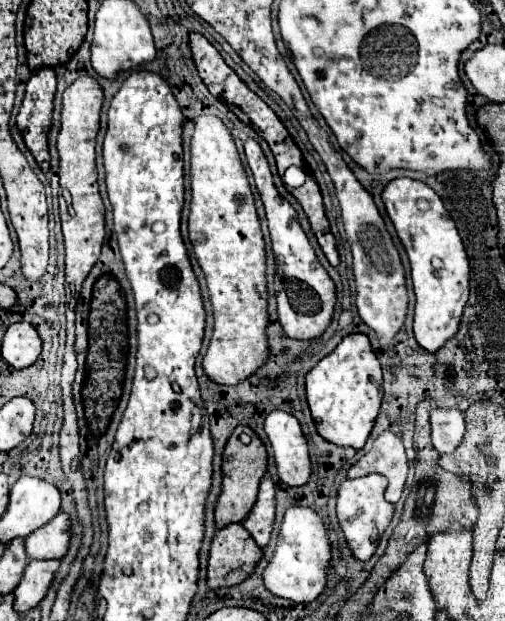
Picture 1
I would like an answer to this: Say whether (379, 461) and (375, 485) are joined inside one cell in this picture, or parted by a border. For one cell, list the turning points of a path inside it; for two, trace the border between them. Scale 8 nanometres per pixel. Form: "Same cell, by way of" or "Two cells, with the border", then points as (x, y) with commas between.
Two cells, with the border (348, 479), (362, 478), (374, 473), (384, 476), (388, 480), (386, 493), (384, 493), (385, 498), (387, 502), (395, 505)

